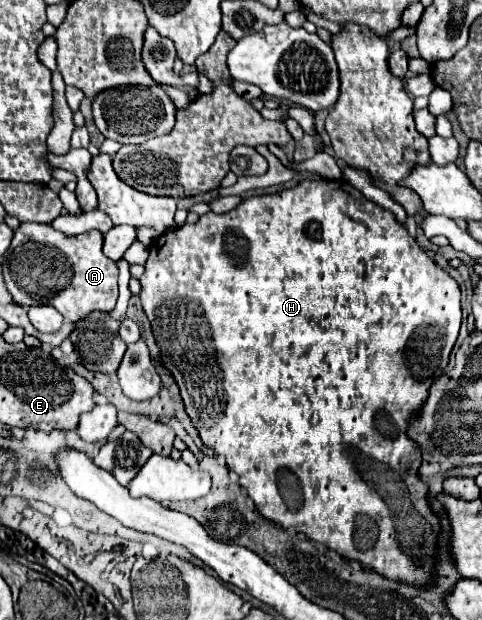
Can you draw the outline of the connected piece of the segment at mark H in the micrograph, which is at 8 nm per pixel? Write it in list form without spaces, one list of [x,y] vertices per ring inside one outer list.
[[[306,179],[292,189],[248,197],[228,213],[206,213],[194,225],[182,225],[160,235],[150,245],[146,273],[140,283],[144,313],[150,319],[162,363],[180,387],[186,413],[204,445],[226,457],[228,469],[240,477],[240,485],[246,487],[260,513],[282,527],[296,527],[308,539],[338,551],[350,561],[358,561],[362,567],[376,569],[388,579],[410,585],[428,583],[434,561],[434,545],[430,549],[428,543],[436,539],[438,517],[426,503],[428,489],[418,479],[418,467],[422,463],[420,447],[408,439],[406,427],[408,419],[424,403],[436,373],[444,373],[456,343],[462,321],[458,281],[418,247],[416,239],[388,209],[368,201],[350,183]]]

